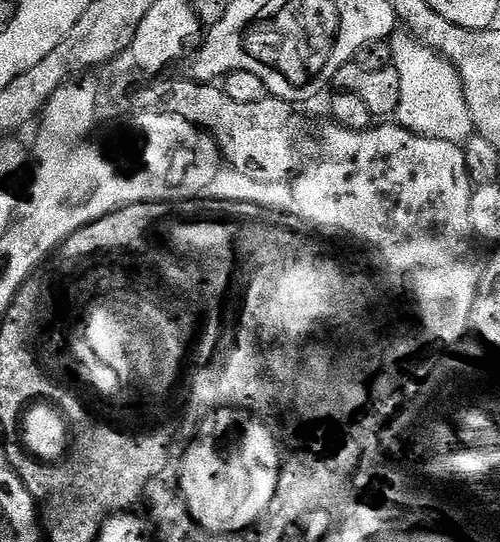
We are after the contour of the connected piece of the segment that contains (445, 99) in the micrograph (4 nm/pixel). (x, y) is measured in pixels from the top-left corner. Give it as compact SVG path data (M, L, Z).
M395 32L390 35L388 41L392 48L392 65L396 68L396 72L400 72L400 104L396 115L397 125L429 138L443 138L449 142L461 143L464 138L461 122L465 123L470 113L466 107L462 77L458 75L458 69L443 54L436 53L431 46L419 42L409 32Z

